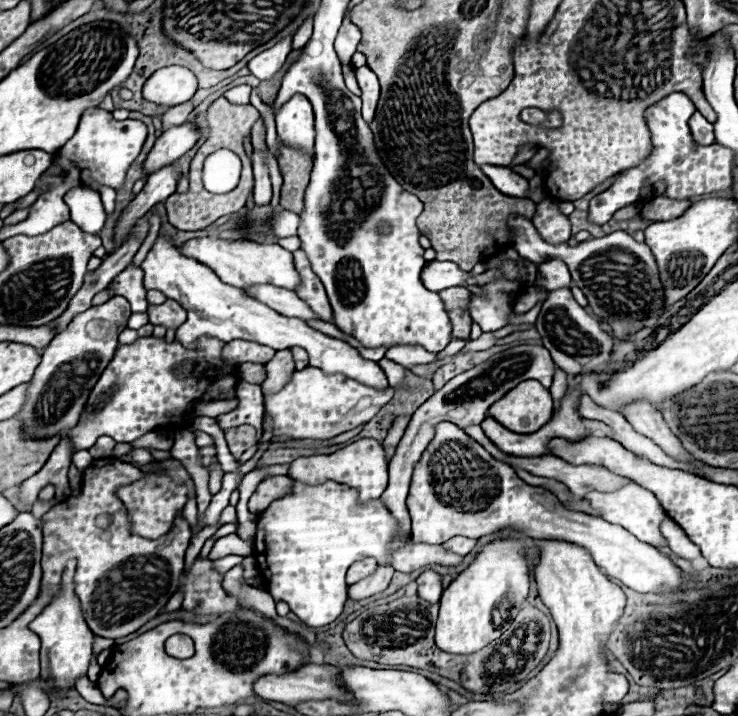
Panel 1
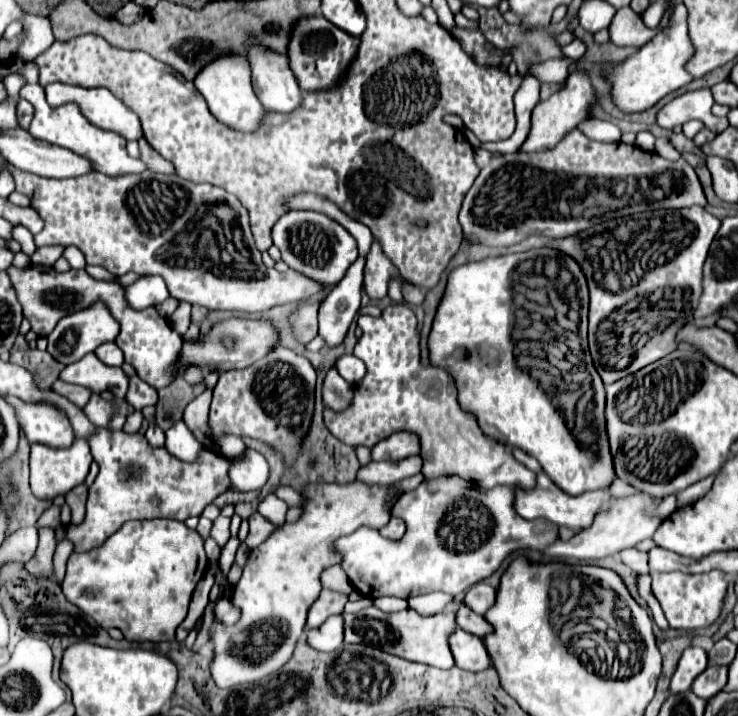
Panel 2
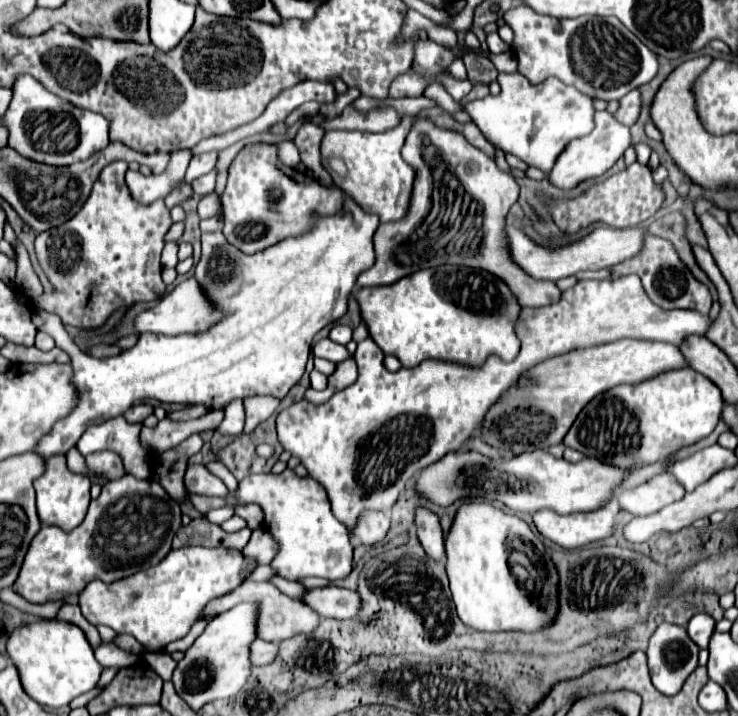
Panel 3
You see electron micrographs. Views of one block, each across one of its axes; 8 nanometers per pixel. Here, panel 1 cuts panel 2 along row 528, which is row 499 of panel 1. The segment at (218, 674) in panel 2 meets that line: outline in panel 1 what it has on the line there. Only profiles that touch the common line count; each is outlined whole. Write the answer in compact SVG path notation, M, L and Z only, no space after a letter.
M292 480L292 492L274 500L264 512L260 512L258 526L256 526L260 530L260 536L254 542L254 552L258 552L256 564L270 588L272 598L276 602L284 600L304 624L318 628L336 620L342 614L348 596L346 572L350 564L368 556L374 556L380 564L386 564L388 544L394 538L396 526L398 526L396 520L382 506L380 500L360 506L354 488L350 490L348 486L336 484L332 480L326 480L324 484L304 484Z

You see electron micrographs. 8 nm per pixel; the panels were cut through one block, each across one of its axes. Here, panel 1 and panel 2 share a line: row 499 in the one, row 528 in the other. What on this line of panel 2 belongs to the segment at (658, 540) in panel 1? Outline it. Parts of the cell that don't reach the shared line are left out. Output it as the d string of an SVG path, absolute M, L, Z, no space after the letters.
M636 494L636 496L628 496L628 498L618 498L610 504L608 510L596 514L592 526L588 526L586 530L580 530L568 542L562 542L562 540L552 542L544 550L544 556L548 556L548 558L576 558L576 560L598 560L598 558L614 556L626 548L632 548L634 544L642 542L644 538L650 538L652 532L656 532L656 528L660 526L662 520L646 516L646 512L650 512L650 510L652 510L652 496Z

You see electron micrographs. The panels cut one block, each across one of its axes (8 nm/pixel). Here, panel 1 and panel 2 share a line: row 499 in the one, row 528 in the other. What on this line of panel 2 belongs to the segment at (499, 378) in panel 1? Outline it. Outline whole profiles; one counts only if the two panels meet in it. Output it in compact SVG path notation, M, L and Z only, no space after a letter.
M390 518L390 522L380 530L380 534L390 540L400 540L404 536L404 532L406 532L406 524L400 518Z

